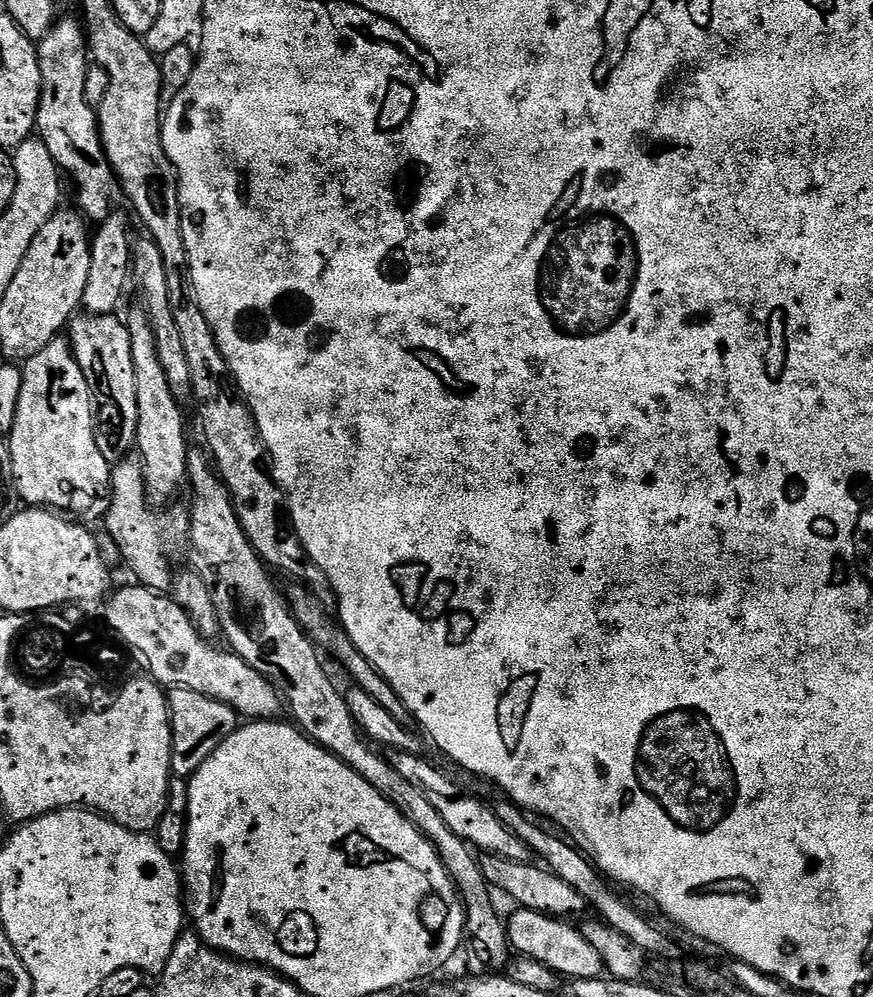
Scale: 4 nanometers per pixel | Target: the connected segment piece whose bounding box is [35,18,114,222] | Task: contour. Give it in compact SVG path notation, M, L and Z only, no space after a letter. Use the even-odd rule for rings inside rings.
M57 19L52 29L38 41L36 57L40 67L40 105L36 111L35 131L40 139L44 140L46 148L53 155L59 171L72 179L76 187L75 207L89 221L101 222L110 214L108 208L108 191L114 188L114 173L104 157L104 147L100 144L100 126L97 109L90 107L86 102L86 76L90 65L88 38L85 29L76 20Z

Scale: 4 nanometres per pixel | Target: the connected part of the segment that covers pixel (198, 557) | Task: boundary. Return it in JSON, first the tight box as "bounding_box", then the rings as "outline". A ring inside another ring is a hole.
{"bounding_box":[187,451,510,976],"outline":[[[203,451],[188,453],[187,483],[192,483],[192,508],[188,518],[188,556],[192,559],[191,571],[197,572],[206,582],[212,600],[230,600],[232,612],[230,618],[240,632],[231,651],[241,656],[262,678],[266,678],[280,693],[281,701],[292,711],[291,719],[309,740],[315,740],[321,748],[335,754],[346,762],[382,798],[386,798],[404,815],[415,828],[432,843],[440,855],[440,861],[446,866],[450,878],[456,883],[456,891],[461,893],[466,917],[466,952],[472,957],[468,960],[468,972],[473,976],[483,976],[489,970],[504,970],[509,967],[510,941],[505,921],[500,920],[496,908],[492,905],[493,889],[486,882],[480,869],[477,853],[469,843],[446,826],[445,819],[433,803],[413,783],[398,774],[386,755],[379,756],[377,749],[362,735],[350,714],[345,700],[345,693],[336,689],[334,681],[328,677],[324,664],[320,661],[321,653],[312,639],[303,632],[299,622],[292,616],[282,592],[272,585],[269,569],[260,555],[252,549],[242,526],[238,522],[236,506],[228,487],[221,480],[213,461]],[[240,612],[239,615],[237,613]],[[244,616],[244,619],[241,619]],[[296,719],[296,720],[295,720]]]}

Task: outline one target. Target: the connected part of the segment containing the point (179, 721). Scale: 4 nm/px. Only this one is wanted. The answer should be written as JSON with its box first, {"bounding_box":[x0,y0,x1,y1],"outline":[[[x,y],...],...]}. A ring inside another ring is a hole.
{"bounding_box":[166,688,238,778],"outline":[[[168,688],[166,695],[172,719],[172,775],[191,778],[198,766],[202,766],[202,762],[206,762],[206,758],[210,758],[210,754],[214,754],[214,750],[236,732],[238,713],[228,704],[198,694],[198,690]]]}

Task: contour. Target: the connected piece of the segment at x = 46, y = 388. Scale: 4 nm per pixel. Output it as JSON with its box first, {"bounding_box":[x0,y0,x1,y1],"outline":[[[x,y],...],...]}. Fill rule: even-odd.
{"bounding_box":[6,338,112,518],"outline":[[[64,338],[54,339],[41,352],[23,361],[22,367],[24,377],[22,394],[18,397],[18,414],[11,432],[6,436],[12,463],[12,480],[16,484],[17,494],[28,506],[63,510],[76,518],[103,517],[108,511],[112,468],[108,460],[102,458],[102,450],[98,450],[94,423],[94,397],[82,374],[82,366],[78,366],[74,358],[71,343]]]}

